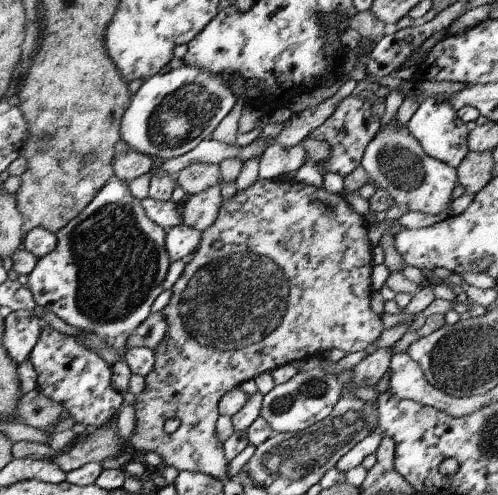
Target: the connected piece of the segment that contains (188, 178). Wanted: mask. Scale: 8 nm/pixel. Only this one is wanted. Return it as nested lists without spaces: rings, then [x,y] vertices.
[[[193,163],[186,166],[177,175],[177,184],[184,189],[187,197],[196,196],[210,186],[221,182],[220,164]]]

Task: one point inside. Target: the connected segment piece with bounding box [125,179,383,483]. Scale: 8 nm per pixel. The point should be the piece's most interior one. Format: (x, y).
(284, 274)

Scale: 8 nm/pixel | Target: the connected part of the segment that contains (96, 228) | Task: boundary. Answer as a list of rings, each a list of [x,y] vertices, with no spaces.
[[[112,176],[84,211],[55,234],[56,248],[38,259],[25,286],[36,304],[47,308],[66,324],[96,334],[106,342],[111,343],[121,334],[129,338],[149,317],[156,298],[164,291],[164,280],[171,266],[165,248],[167,232],[148,219],[141,200],[130,193],[128,183]]]

